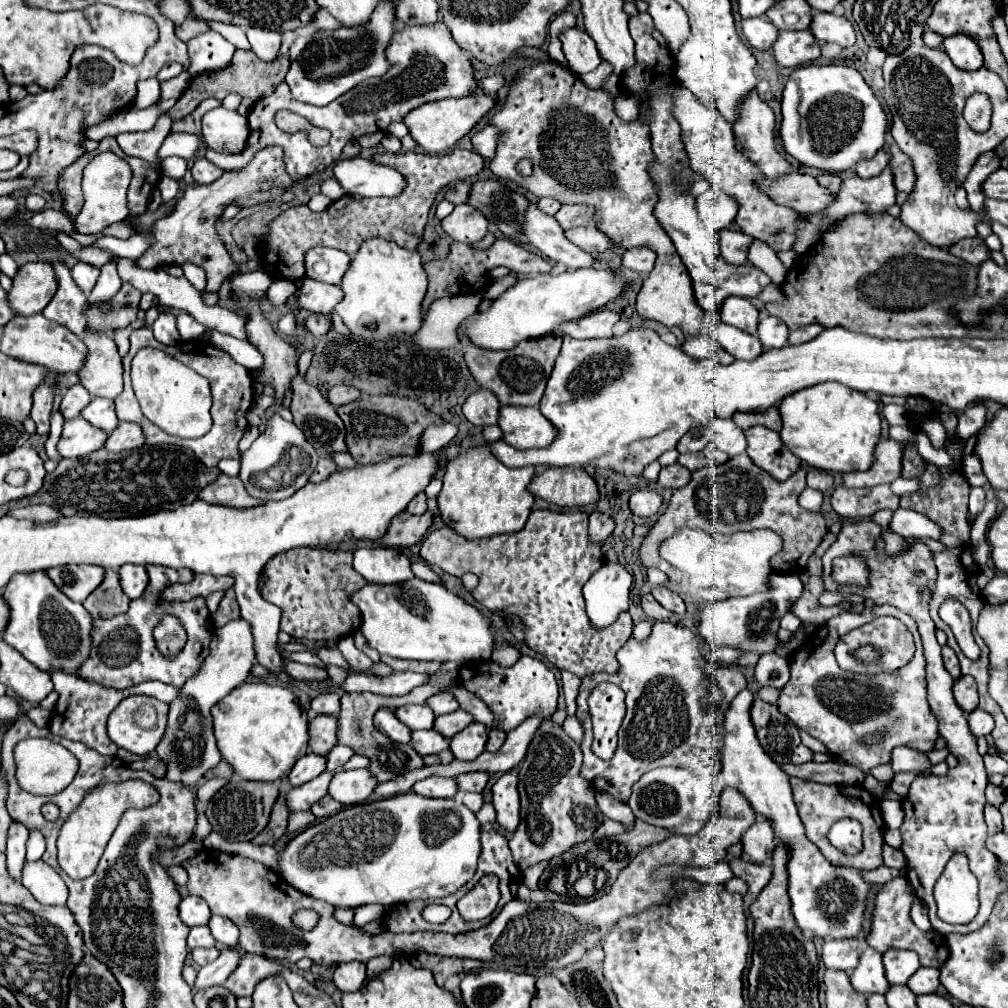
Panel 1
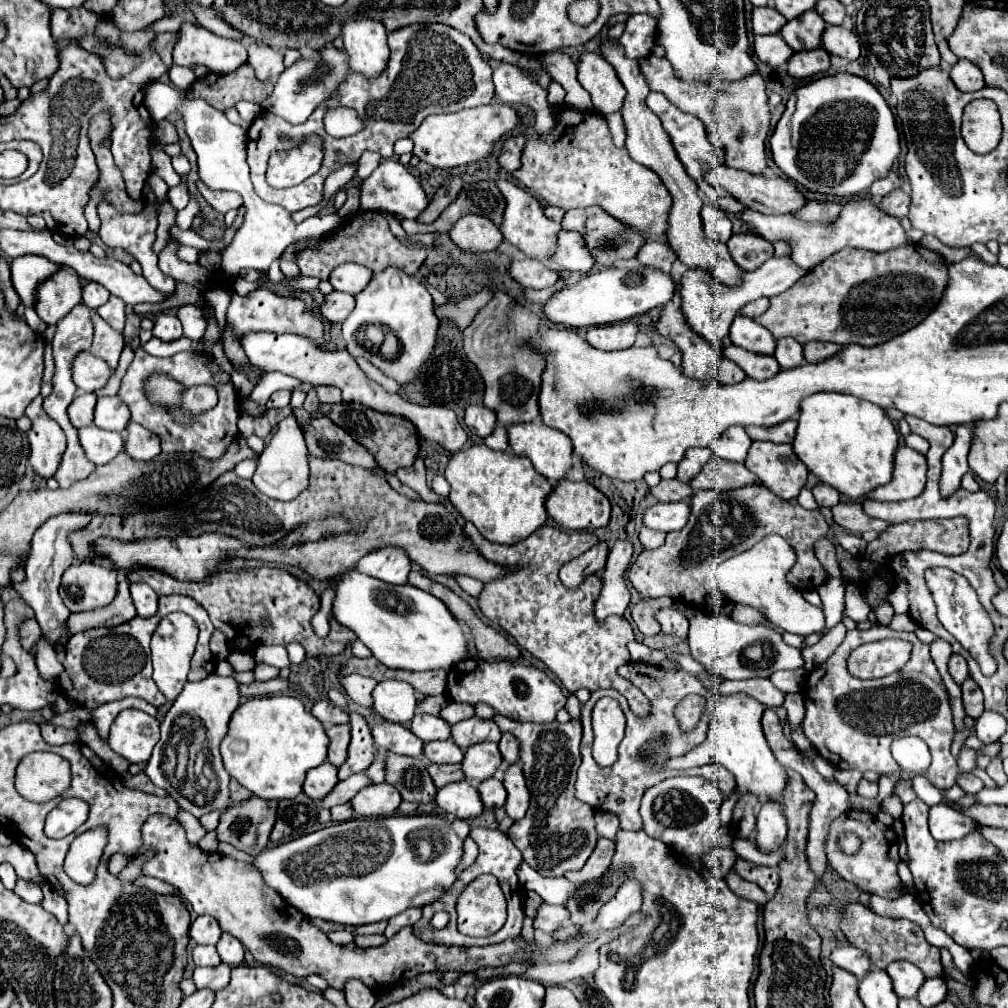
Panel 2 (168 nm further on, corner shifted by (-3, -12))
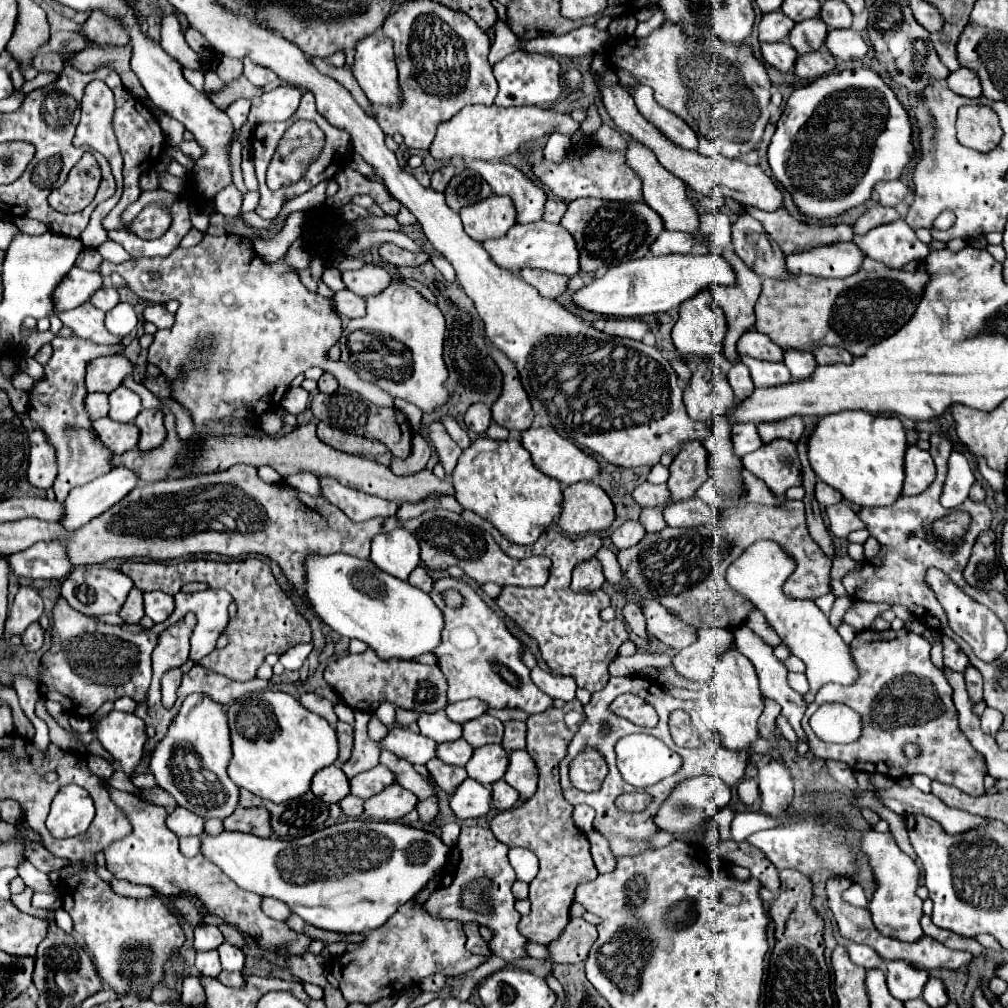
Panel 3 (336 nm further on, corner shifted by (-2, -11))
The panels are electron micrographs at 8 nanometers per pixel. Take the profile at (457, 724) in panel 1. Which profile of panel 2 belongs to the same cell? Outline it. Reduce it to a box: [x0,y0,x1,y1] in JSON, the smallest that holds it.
[451,718,501,750]

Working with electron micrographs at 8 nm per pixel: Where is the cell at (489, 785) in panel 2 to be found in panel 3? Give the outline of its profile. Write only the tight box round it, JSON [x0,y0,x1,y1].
[492,779,520,811]

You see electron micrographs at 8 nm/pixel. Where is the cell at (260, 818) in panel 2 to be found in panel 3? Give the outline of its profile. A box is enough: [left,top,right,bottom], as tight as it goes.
[224,807,272,837]

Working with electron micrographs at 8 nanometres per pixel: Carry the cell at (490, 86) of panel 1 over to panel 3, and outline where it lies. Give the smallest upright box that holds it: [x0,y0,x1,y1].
[494,49,564,107]

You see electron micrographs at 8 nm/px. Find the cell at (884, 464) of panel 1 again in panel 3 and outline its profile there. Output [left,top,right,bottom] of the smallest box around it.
[902,445,934,495]

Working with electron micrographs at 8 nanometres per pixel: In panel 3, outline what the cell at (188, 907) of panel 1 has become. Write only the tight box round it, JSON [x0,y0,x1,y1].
[194,925,224,951]

